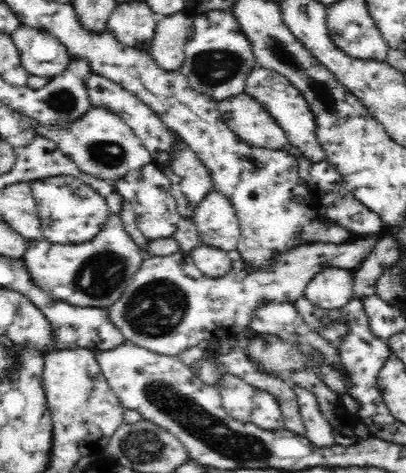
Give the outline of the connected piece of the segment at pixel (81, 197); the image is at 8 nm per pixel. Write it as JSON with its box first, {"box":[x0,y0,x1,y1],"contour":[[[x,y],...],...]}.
{"box":[30,175,112,244],"contour":[[[58,175],[30,182],[31,191],[38,205],[42,238],[59,244],[83,244],[89,242],[105,228],[112,215],[104,196],[81,178]]]}

